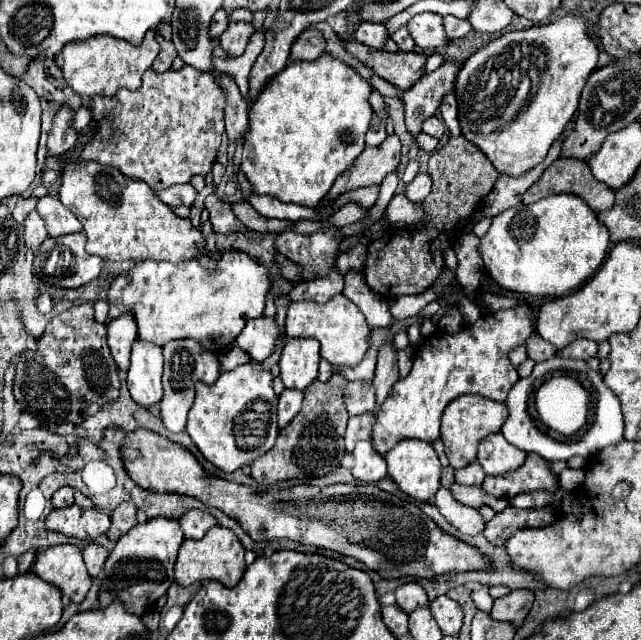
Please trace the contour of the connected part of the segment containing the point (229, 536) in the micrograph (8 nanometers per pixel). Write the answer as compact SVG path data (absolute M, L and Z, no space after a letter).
M214 525L202 539L184 539L176 559L176 583L192 585L196 581L220 581L226 587L236 587L246 569L244 545L226 527Z

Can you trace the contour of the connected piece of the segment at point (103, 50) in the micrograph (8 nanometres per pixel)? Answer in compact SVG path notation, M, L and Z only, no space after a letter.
M154 31L144 35L142 45L132 47L122 39L112 37L96 37L84 43L70 43L62 49L62 73L64 81L78 93L80 97L94 97L94 95L114 95L118 89L138 89L140 79L146 69L150 69L152 61L158 55L158 43L154 39Z

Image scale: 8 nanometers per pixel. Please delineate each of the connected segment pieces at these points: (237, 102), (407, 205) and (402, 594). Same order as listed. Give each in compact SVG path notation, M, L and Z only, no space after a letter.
M222 73L222 87L226 91L226 133L228 141L238 145L244 143L244 137L248 133L248 103L240 95L240 89L236 87L234 79L226 73Z
M394 195L386 207L386 219L398 227L412 227L422 219L422 207L412 205L404 195Z
M406 583L406 585L400 585L396 589L396 605L406 611L406 613L412 613L414 609L418 607L426 607L428 605L428 597L426 597L426 591L418 585L418 583Z

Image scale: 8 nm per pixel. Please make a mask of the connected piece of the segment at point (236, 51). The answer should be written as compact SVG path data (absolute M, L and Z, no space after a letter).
M230 23L228 29L220 35L220 47L224 49L228 59L240 57L248 45L248 39L254 33L252 23Z

